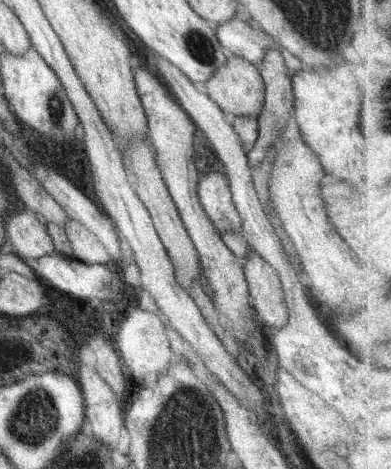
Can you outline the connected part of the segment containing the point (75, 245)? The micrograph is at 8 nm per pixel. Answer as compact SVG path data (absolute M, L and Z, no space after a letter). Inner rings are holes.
M69 217L69 223L62 229L65 230L65 235L72 246L74 259L88 265L111 265L106 247L86 227Z

